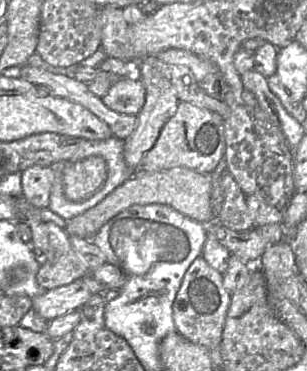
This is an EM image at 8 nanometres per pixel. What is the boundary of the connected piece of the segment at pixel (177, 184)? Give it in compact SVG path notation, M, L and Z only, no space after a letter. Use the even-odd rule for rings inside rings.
M186 167L150 172L137 170L135 175L110 192L102 201L84 213L66 221L64 229L70 236L89 239L100 228L121 211L132 205L159 203L171 206L183 215L200 223L214 220L211 205L212 178L210 174L199 173Z

